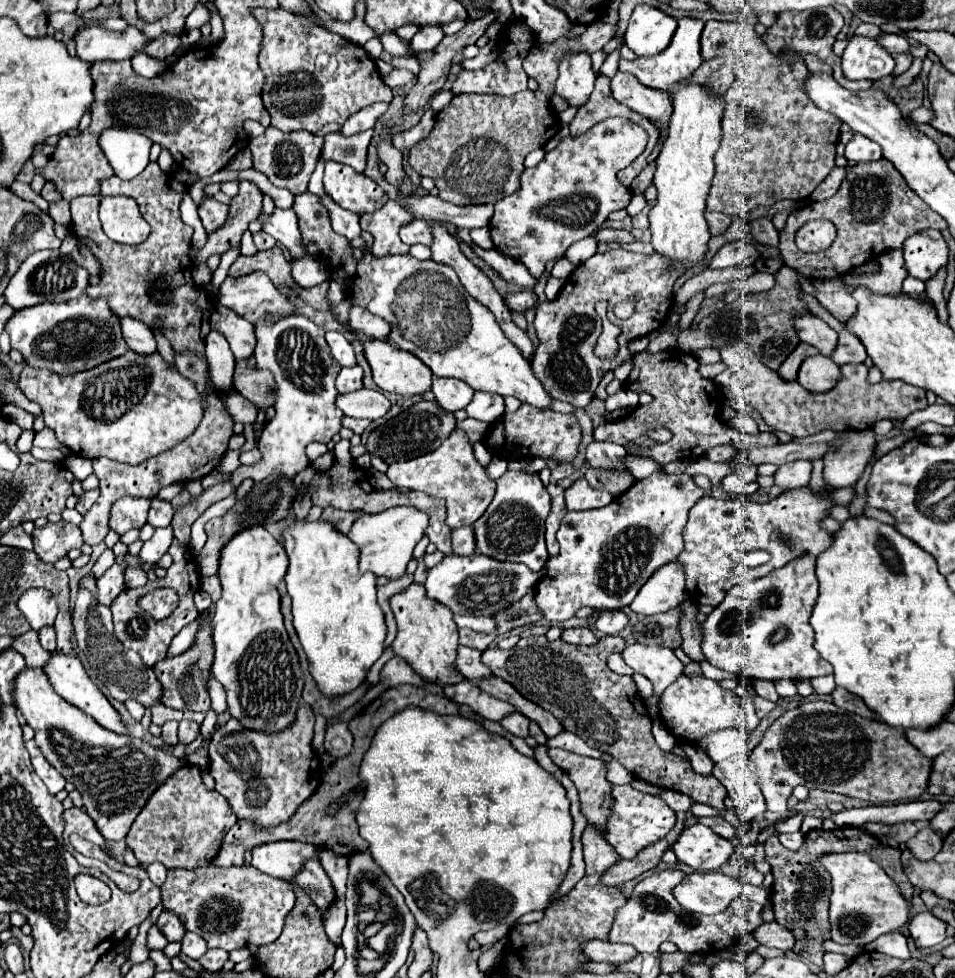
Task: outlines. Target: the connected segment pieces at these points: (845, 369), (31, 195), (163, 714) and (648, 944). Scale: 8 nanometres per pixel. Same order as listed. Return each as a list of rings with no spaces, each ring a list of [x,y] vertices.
[[[736,342],[730,348],[720,350],[722,362],[734,372],[744,388],[746,402],[762,416],[762,420],[778,432],[786,432],[792,438],[804,438],[820,430],[866,430],[878,420],[906,418],[914,410],[926,408],[926,390],[904,384],[902,380],[882,380],[878,384],[868,382],[864,364],[842,364],[840,380],[836,388],[828,392],[808,392],[798,380],[784,380],[776,370],[760,364],[746,342]]]
[[[16,180],[16,182],[10,186],[10,190],[16,192],[16,196],[20,196],[22,200],[30,200],[30,202],[34,202],[38,208],[48,210],[48,202],[44,200],[40,194],[36,194],[36,192],[30,188],[30,184],[22,184],[22,182]]]
[[[158,706],[158,708],[152,708],[152,724],[156,724],[156,726],[166,724],[168,720],[176,720],[176,722],[180,722],[184,719],[195,721],[201,725],[205,716],[206,713],[194,712],[190,710],[175,710],[168,708],[168,706]]]
[[[664,868],[640,880],[634,886],[632,894],[628,896],[626,904],[616,912],[616,922],[612,922],[612,928],[608,932],[608,942],[632,944],[638,952],[658,952],[658,946],[670,940],[682,952],[712,954],[716,950],[722,952],[730,948],[730,944],[734,944],[742,934],[754,932],[754,928],[758,928],[764,922],[760,904],[744,898],[734,900],[726,908],[726,912],[712,914],[712,916],[704,916],[704,914],[692,916],[688,910],[680,908],[680,904],[672,896],[672,888],[682,880],[684,880],[684,872],[678,868]]]

